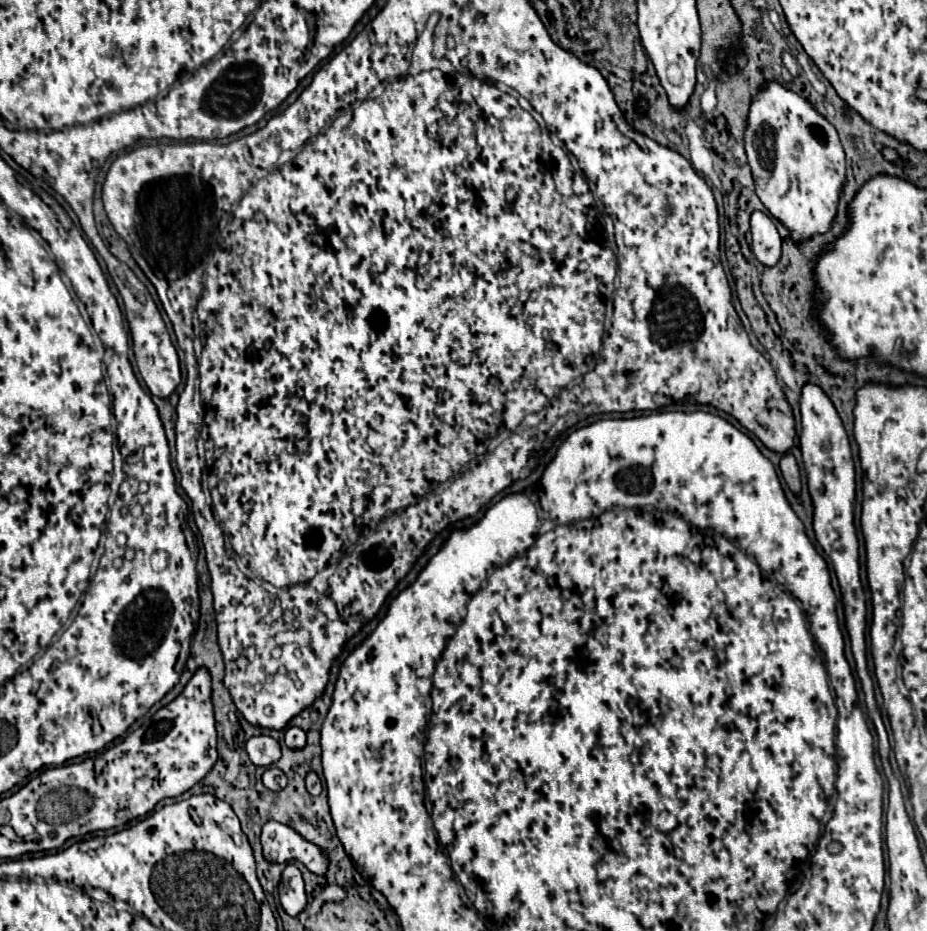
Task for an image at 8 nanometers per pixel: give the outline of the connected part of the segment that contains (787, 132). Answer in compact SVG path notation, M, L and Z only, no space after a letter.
M765 81L751 99L745 129L745 151L755 179L755 193L769 213L791 231L791 239L795 241L809 239L813 233L825 233L837 213L839 193L845 183L845 153L837 137L835 127L819 115L805 97L783 87L779 81Z

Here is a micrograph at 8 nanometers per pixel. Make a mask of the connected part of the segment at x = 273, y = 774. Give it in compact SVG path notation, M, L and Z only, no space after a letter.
M267 767L263 773L263 785L271 791L281 791L287 785L287 777L277 767Z

